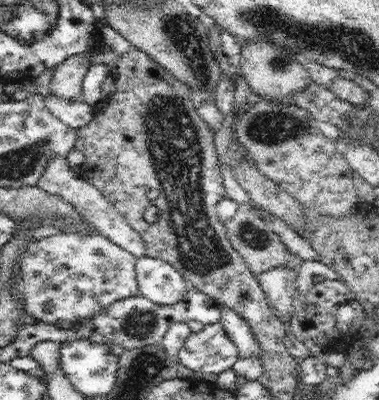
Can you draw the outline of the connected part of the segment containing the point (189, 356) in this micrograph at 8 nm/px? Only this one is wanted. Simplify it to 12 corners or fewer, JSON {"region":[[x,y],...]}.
{"region":[[220,322],[191,332],[177,356],[192,371],[216,373],[240,359]]}

